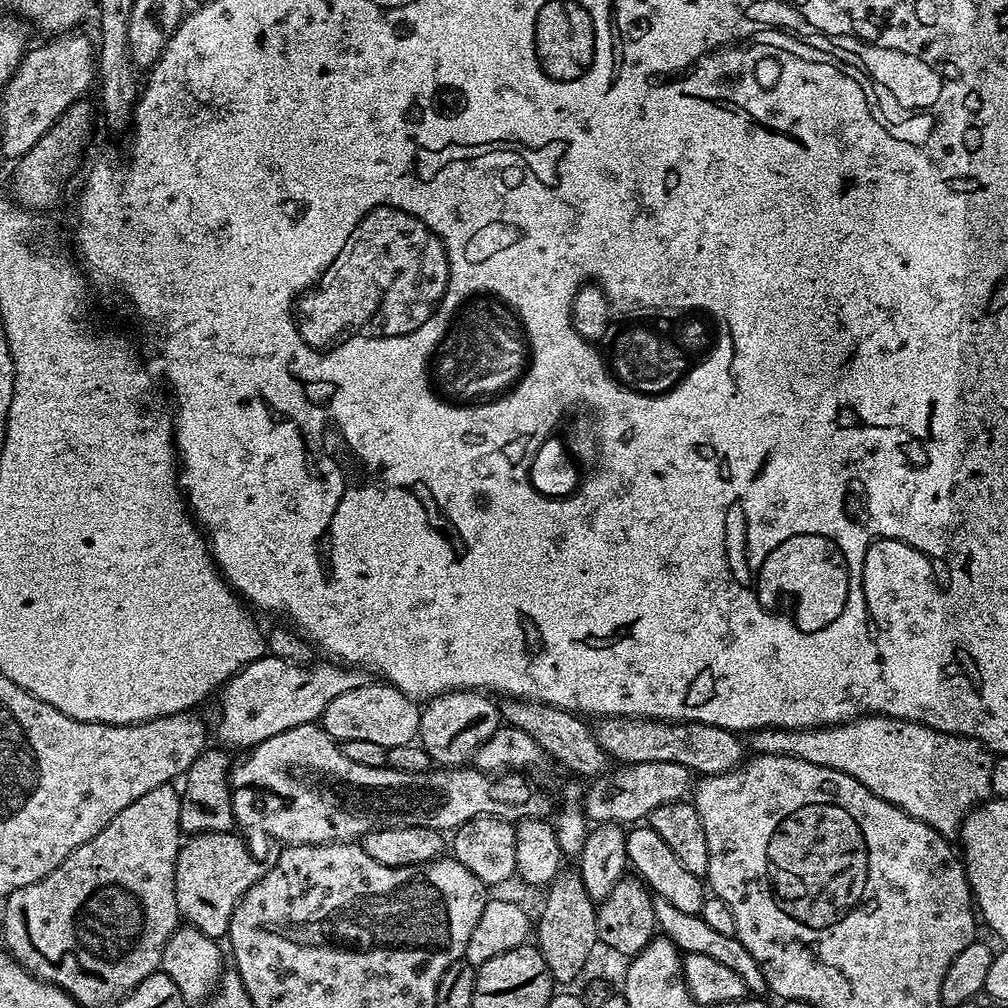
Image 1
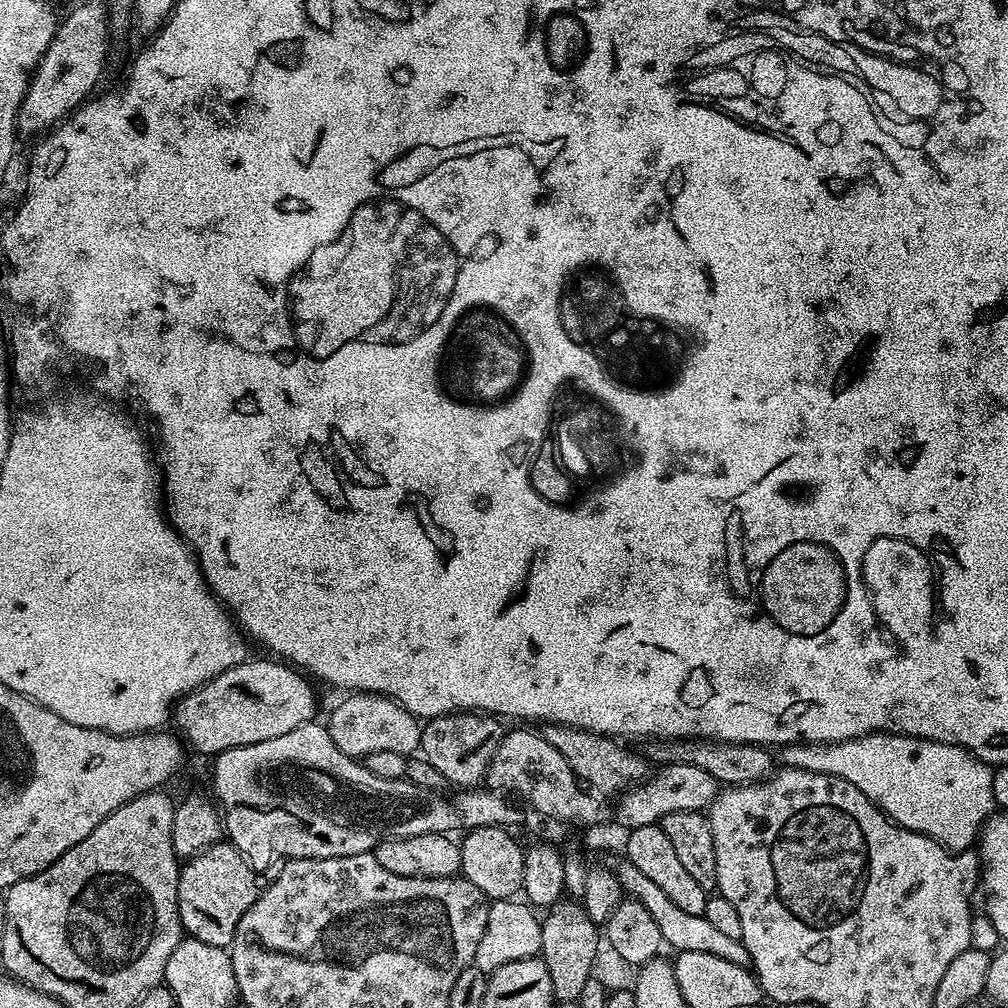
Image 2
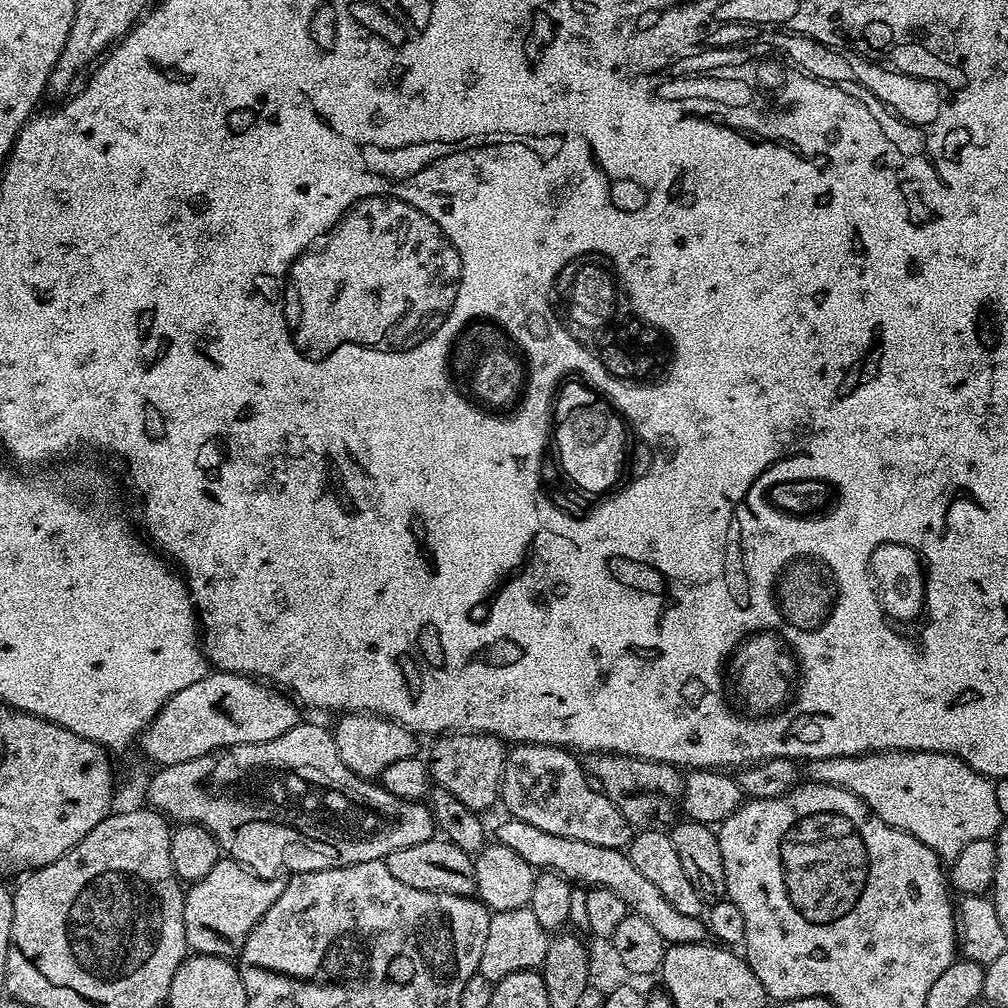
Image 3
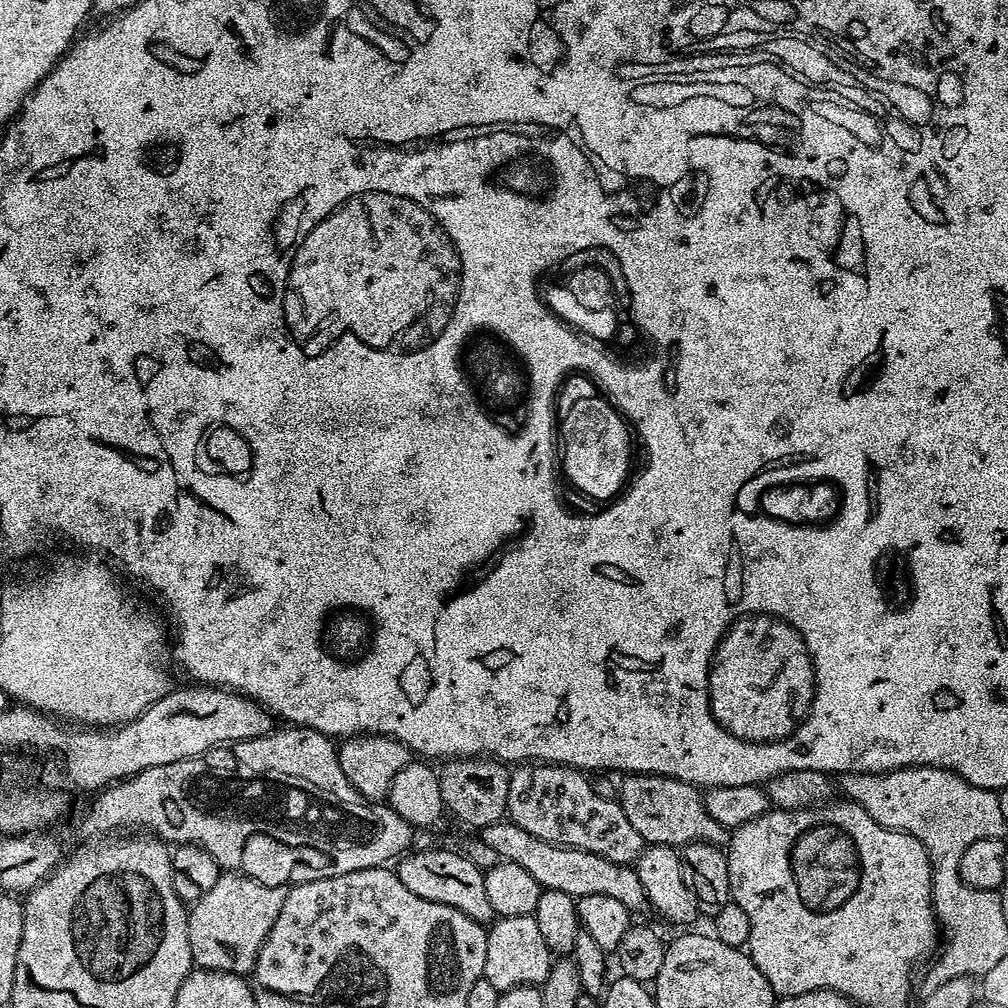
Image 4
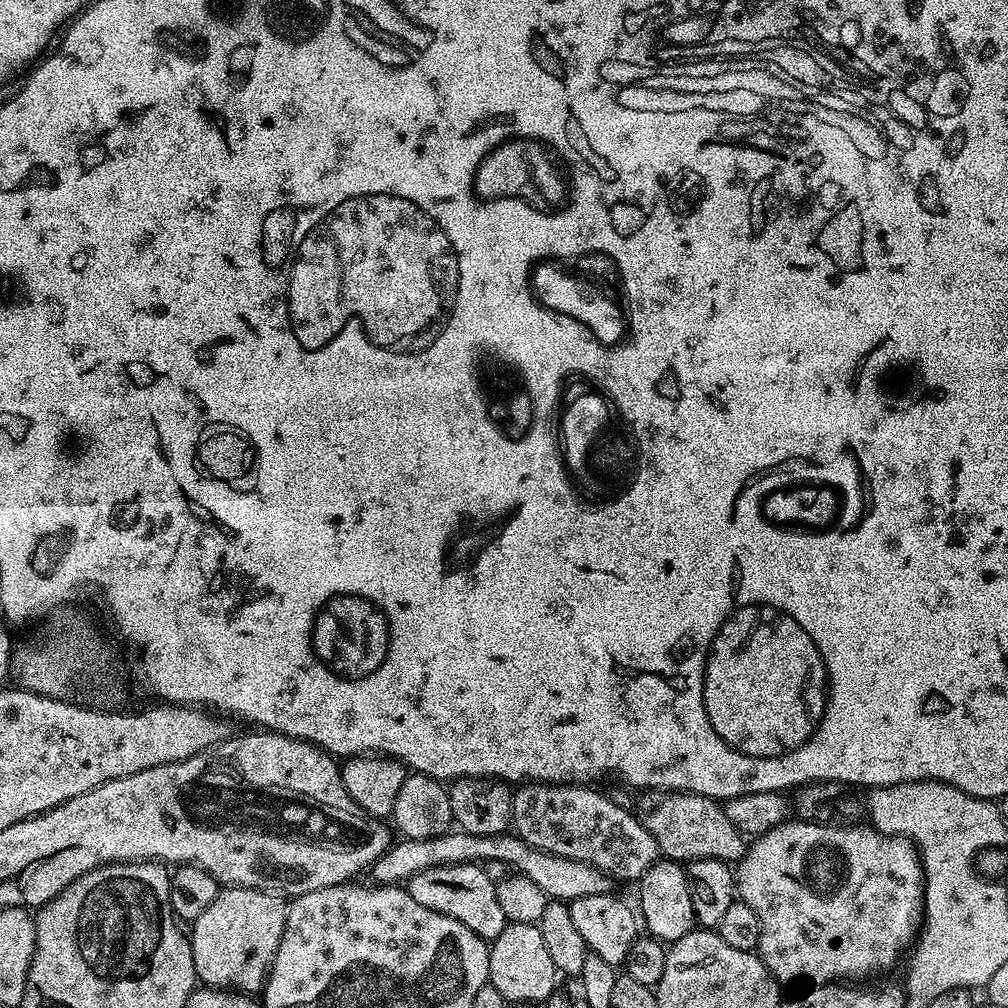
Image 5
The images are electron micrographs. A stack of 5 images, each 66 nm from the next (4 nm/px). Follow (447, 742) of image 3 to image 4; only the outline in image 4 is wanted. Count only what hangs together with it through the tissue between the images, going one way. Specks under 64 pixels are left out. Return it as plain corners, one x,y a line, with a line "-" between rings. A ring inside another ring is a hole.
462,756
452,758
443,769
439,769
440,789
442,790
442,802
449,813
453,812
464,824
469,824
473,830
479,830
496,824
505,819
507,813
507,795
510,791
510,768
507,763
491,759
487,756

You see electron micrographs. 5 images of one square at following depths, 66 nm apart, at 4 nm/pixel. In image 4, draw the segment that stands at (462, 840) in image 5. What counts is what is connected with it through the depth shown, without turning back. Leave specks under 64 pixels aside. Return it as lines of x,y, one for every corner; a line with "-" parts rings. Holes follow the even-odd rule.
508,818
479,829
478,836
486,846
490,846
490,850
498,850
501,860
509,860
522,866
522,870
526,870
526,874
530,874
530,878
534,878
541,889
562,890
562,894
570,894
574,898
606,894
606,898
618,898
618,902
622,902
622,906
629,910
645,907
646,897
642,882
638,882
635,867
608,861
606,857
586,850
543,841
542,838
528,834

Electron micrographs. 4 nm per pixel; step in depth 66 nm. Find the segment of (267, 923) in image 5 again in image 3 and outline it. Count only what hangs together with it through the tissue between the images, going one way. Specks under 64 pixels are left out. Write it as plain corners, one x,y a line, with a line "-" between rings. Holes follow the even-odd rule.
221,858
206,878
195,881
184,893
184,925
189,949
201,956
239,957
240,947
250,930
254,930
266,910
274,906
283,889
283,879
264,880
237,860

